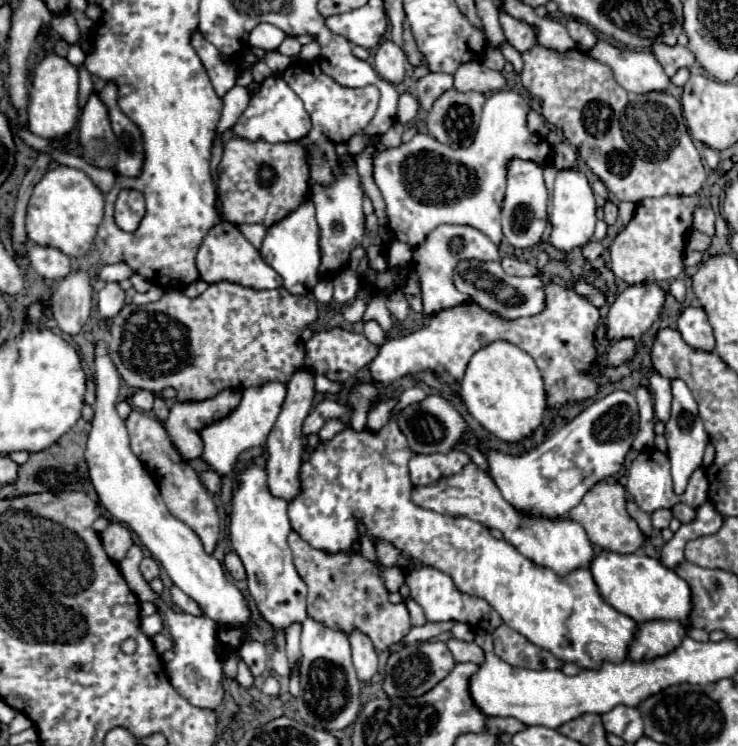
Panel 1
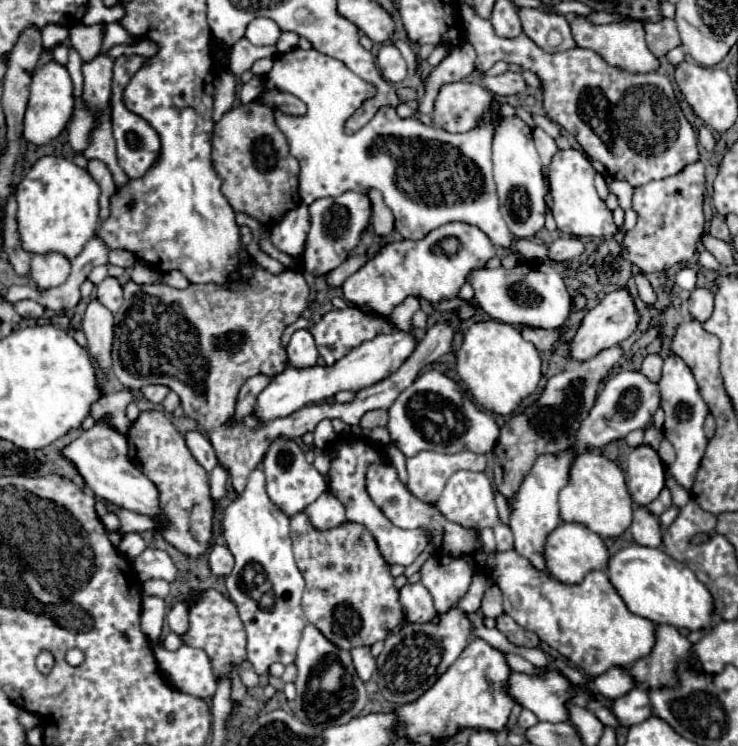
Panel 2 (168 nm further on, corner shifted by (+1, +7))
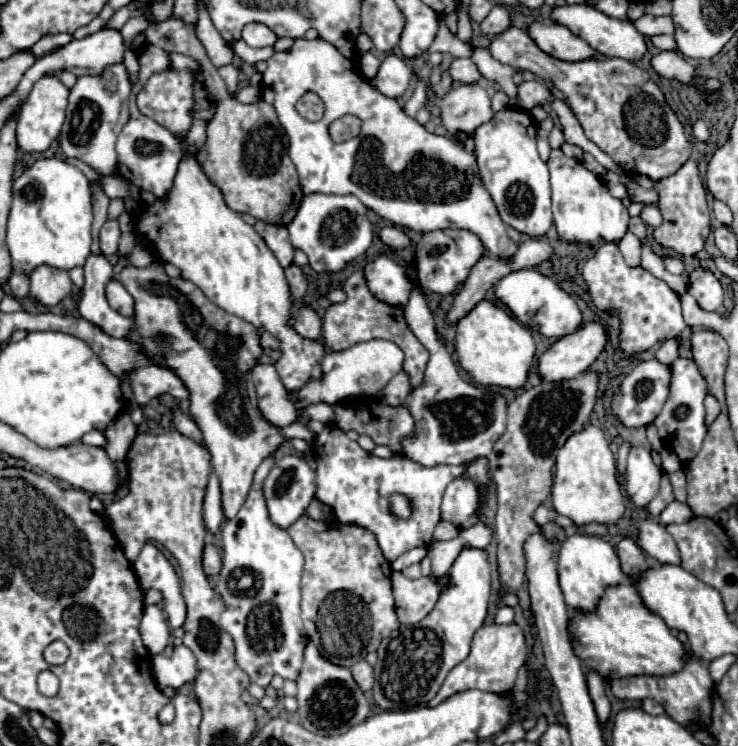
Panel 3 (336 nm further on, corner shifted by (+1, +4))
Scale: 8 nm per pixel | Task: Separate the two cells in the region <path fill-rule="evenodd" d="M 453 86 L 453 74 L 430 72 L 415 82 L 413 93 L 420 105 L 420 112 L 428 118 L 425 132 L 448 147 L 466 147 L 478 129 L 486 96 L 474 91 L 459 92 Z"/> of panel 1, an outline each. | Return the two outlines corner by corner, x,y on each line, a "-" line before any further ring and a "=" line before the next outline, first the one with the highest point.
430,72
420,78
415,82
413,90
414,96
420,105
420,112
424,115
429,113
434,102
453,86
453,74
=
454,87
446,90
425,114
425,132
448,147
469,146
478,129
481,113
486,103
485,94
459,92

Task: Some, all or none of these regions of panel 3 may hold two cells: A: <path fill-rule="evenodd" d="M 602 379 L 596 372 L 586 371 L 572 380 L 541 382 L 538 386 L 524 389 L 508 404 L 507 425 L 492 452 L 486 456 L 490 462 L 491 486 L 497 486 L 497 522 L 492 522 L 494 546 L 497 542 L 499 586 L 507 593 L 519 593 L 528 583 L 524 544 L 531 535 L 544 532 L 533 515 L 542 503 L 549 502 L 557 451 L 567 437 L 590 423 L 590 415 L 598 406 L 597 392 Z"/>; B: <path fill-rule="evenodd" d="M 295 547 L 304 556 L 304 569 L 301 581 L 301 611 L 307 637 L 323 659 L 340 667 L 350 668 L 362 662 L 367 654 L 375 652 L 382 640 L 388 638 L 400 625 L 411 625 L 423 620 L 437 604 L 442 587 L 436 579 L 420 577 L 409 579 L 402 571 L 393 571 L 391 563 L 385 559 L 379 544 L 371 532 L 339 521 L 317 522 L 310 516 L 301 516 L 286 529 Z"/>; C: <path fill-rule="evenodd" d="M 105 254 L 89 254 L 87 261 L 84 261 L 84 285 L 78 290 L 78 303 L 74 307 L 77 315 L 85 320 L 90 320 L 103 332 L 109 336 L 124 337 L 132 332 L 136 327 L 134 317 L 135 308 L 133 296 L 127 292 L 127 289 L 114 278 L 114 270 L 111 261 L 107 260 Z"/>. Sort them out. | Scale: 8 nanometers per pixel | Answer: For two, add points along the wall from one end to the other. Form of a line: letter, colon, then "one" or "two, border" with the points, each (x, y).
A: one
B: two, border (393, 571), (390, 576), (391, 591), (396, 616), (400, 624)
C: two, border (114, 278), (104, 288), (106, 301), (121, 315), (132, 318)

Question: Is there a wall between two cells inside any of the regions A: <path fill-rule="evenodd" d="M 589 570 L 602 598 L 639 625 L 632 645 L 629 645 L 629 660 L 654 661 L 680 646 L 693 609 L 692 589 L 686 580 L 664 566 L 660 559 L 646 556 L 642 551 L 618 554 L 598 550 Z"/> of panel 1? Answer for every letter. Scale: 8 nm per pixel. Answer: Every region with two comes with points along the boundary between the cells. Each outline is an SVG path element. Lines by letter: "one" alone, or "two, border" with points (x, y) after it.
A: two, border (638, 624), (651, 619), (671, 619), (680, 621), (685, 626)

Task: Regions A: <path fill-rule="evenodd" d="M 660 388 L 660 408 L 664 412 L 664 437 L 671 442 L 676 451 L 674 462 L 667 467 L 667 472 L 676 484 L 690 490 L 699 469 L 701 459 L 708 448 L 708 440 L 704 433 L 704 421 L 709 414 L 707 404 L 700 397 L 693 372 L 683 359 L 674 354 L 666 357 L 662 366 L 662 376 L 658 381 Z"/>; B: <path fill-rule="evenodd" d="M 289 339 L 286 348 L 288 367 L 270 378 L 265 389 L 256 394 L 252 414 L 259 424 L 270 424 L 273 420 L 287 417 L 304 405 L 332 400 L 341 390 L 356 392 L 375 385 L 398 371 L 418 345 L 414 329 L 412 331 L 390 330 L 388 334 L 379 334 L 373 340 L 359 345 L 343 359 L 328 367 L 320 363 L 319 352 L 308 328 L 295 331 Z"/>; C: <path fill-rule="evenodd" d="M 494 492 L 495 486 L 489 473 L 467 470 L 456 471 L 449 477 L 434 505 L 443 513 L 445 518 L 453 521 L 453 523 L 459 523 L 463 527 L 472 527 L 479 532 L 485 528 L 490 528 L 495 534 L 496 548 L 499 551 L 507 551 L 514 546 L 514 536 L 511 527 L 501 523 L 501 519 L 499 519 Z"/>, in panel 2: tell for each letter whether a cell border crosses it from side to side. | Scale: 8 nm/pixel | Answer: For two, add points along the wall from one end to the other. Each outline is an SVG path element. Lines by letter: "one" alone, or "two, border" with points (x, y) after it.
A: one
B: two, border (319, 363), (307, 368), (296, 368), (290, 364), (288, 365)
C: one

